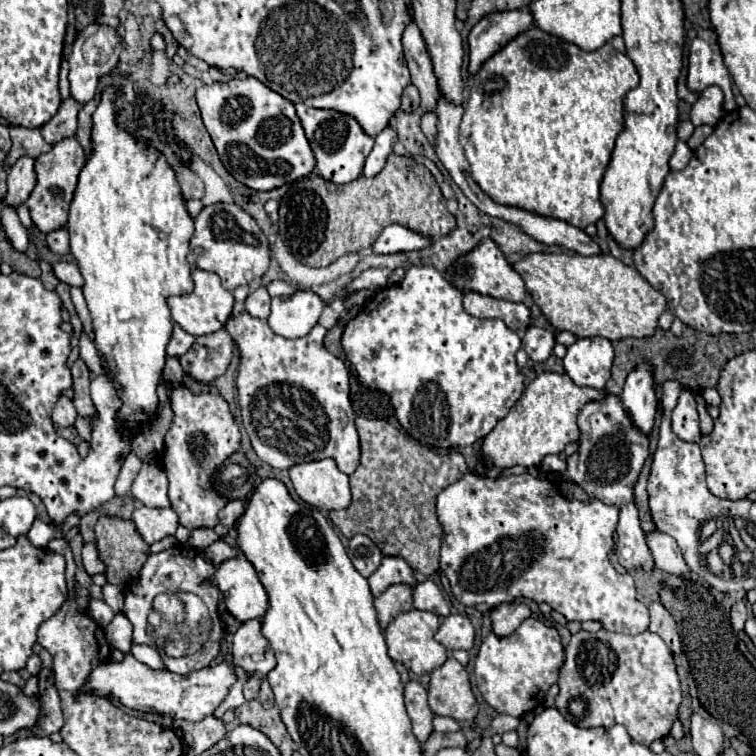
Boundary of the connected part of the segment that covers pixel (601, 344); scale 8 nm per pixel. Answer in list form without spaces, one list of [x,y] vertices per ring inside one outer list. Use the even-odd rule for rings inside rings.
[[[579,338],[567,348],[563,366],[577,386],[603,390],[613,364],[613,346],[607,338]]]

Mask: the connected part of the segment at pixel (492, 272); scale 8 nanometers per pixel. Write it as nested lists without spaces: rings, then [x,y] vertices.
[[[483,238],[471,252],[457,258],[445,270],[445,276],[461,292],[471,290],[471,292],[477,292],[477,294],[485,294],[485,296],[499,298],[499,300],[509,300],[509,302],[523,302],[525,296],[527,296],[523,278],[507,262],[505,254],[501,254],[501,248],[497,246],[497,242],[493,242],[493,238]]]

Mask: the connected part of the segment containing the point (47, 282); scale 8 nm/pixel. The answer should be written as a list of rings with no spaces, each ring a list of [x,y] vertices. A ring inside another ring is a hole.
[[[41,262],[41,282],[43,282],[43,286],[45,286],[47,290],[55,290],[55,286],[59,284],[59,280],[55,278],[49,262]]]

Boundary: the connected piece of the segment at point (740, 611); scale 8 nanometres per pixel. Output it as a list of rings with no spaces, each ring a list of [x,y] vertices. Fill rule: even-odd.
[[[737,602],[731,610],[731,624],[733,624],[733,630],[741,630],[743,624],[747,620],[747,608],[743,602]]]

